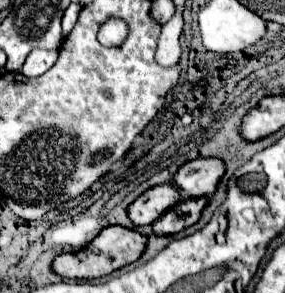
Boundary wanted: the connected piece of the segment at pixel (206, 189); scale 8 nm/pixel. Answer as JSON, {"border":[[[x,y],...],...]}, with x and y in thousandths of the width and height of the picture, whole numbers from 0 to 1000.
{"border":[[[698,539],[642,560],[607,601],[600,628],[628,648],[635,683],[705,676],[747,662],[768,608],[789,594],[789,567],[761,539]]]}

